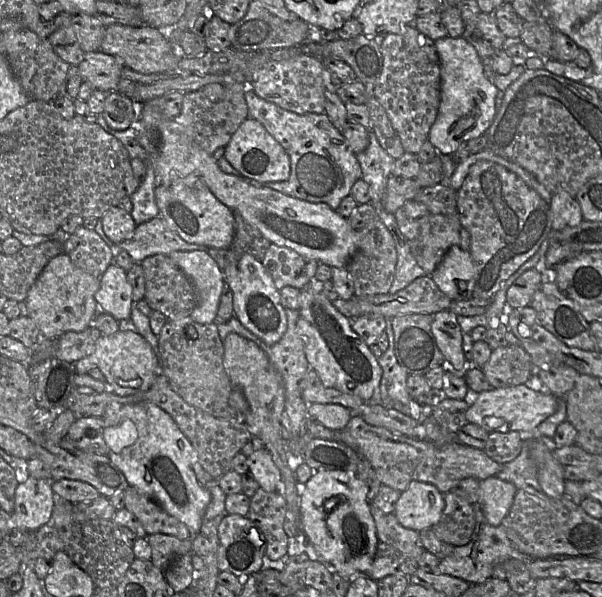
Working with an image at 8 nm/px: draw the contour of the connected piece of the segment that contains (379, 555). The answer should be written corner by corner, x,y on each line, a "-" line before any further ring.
370,502
368,509
376,527
377,548
371,567
366,575
378,581
393,574
410,575
414,573
419,569
418,559
420,555
426,551
422,546
419,532
403,527
394,514
385,514

